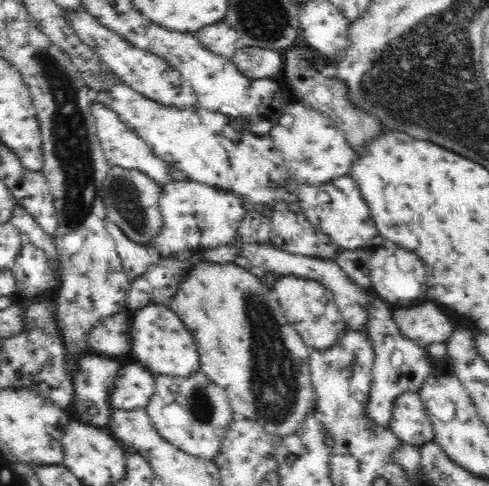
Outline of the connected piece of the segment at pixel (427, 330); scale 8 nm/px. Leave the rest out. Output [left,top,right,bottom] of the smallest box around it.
[393,304,453,347]

